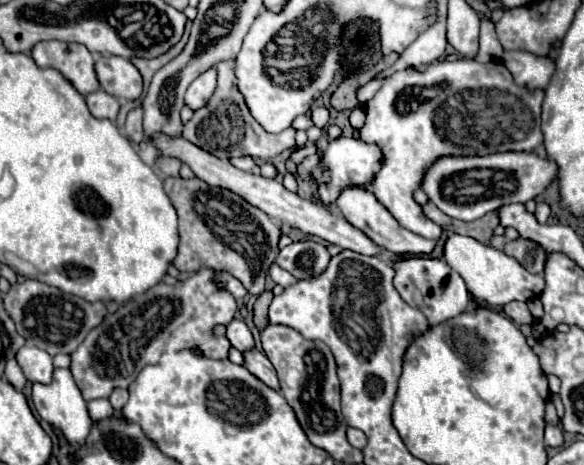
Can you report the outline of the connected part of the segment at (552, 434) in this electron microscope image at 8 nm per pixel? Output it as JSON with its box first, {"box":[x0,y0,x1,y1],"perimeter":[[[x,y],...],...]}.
{"box":[546,424,564,448],"perimeter":[[[550,424],[546,428],[546,444],[554,446],[554,448],[562,448],[564,438],[562,438],[562,428],[558,424]]]}

